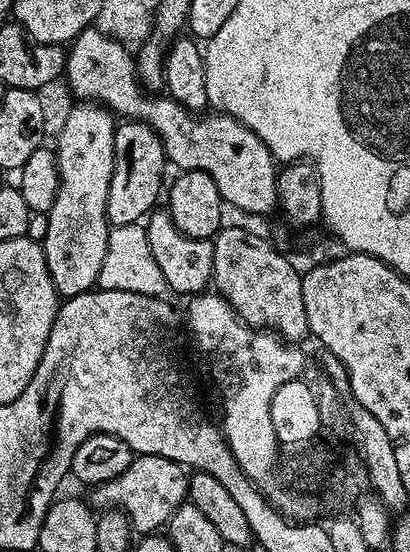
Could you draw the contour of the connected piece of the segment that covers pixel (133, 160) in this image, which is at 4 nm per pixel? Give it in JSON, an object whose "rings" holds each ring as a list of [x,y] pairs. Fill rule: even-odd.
{"rings":[[[120,123],[115,129],[115,161],[107,194],[107,219],[112,225],[142,221],[156,207],[155,199],[158,196],[160,199],[164,187],[165,157],[161,138],[151,129],[150,124],[138,123]]]}

